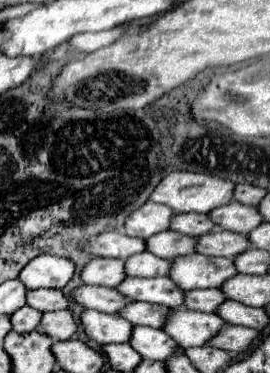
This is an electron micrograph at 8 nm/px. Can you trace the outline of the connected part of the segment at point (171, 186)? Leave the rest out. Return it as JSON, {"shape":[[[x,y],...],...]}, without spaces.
{"shape":[[[172,172],[150,194],[152,202],[160,202],[178,212],[208,214],[212,208],[232,202],[234,184],[200,172]]]}

